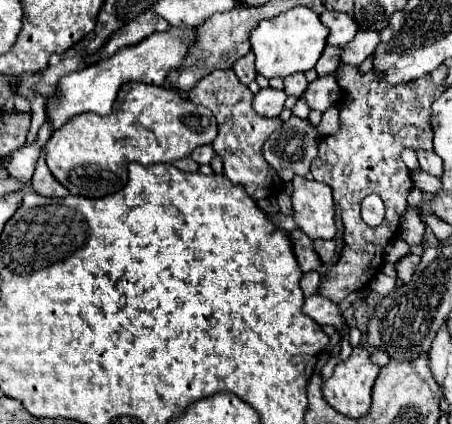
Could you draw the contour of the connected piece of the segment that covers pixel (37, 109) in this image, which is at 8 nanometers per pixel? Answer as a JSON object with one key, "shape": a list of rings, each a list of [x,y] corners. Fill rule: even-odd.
{"shape":[[[38,93],[32,94],[28,101],[31,106],[31,125],[26,141],[33,143],[36,140],[37,132],[45,120],[46,98]]]}

